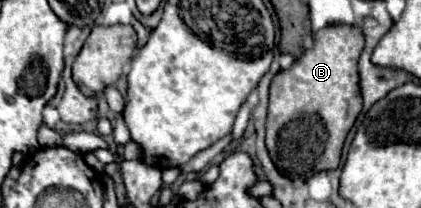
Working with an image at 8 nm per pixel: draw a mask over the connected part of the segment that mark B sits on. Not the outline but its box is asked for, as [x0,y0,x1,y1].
[266,26,364,180]

